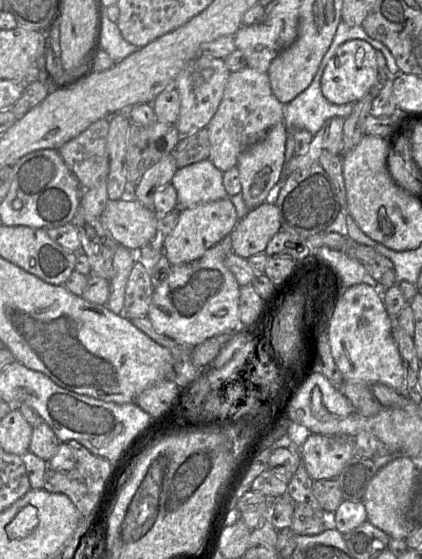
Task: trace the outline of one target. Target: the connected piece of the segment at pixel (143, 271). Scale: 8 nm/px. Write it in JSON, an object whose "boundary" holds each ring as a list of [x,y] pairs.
{"boundary":[[[135,263],[126,285],[122,314],[130,320],[147,317],[153,290],[147,264]]]}

